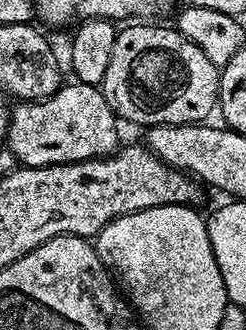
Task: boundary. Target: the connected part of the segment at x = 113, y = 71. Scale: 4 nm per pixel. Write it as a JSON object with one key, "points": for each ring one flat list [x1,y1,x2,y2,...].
{"points":[[130,23,118,29,116,43,112,46,112,59,108,62,108,71,104,71,104,79,100,86,104,99,110,104,111,111,121,118,123,122,131,121,134,125,142,125,141,127,149,127,151,125,196,125,205,122,209,118,206,116,212,111,215,112,218,104,219,66,214,65,212,59,208,59,208,55,204,55,204,51,200,51,200,47,196,47,196,43,192,43,184,34,179,33,177,28,170,27,170,29,165,29,162,25,150,24,154,23]]}

